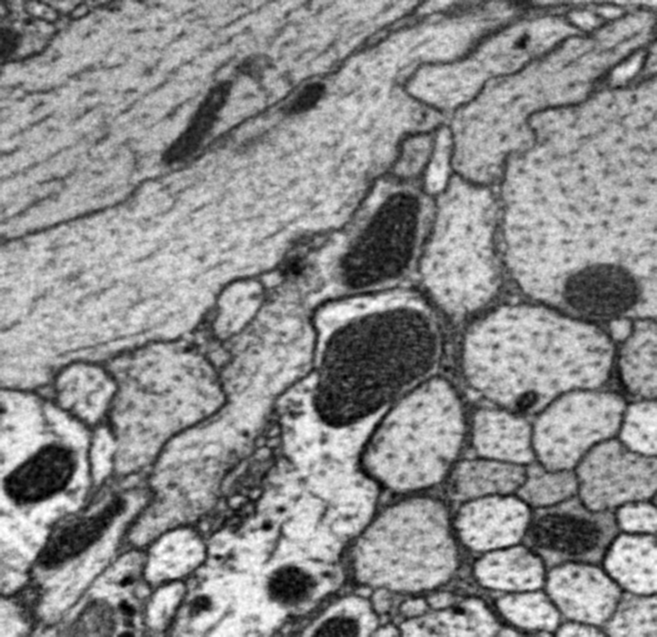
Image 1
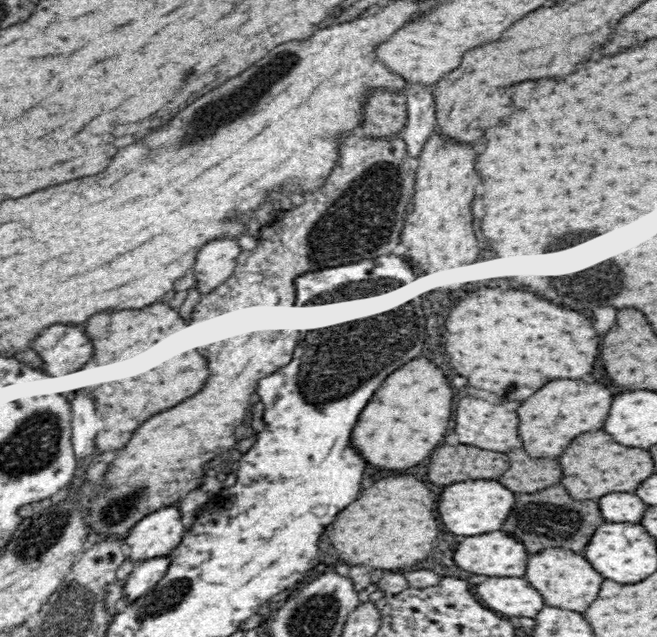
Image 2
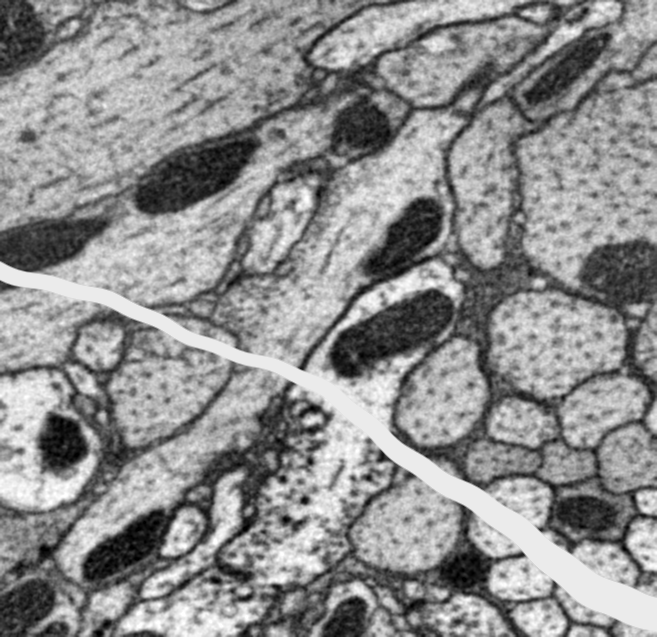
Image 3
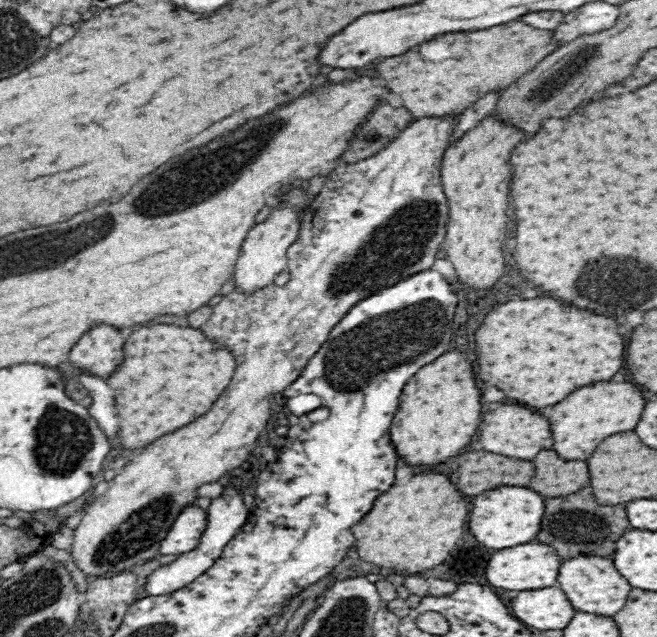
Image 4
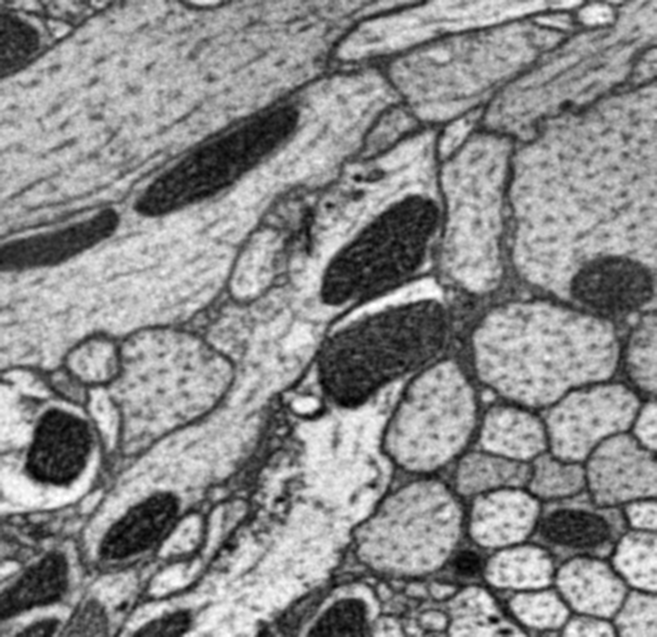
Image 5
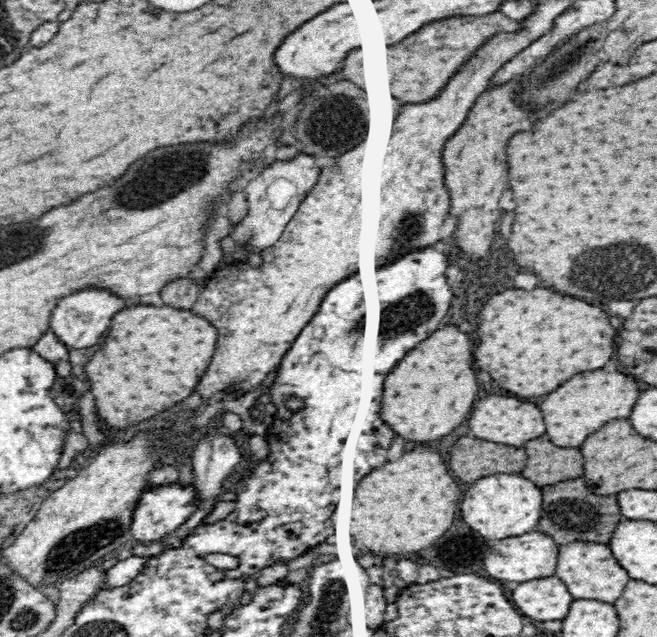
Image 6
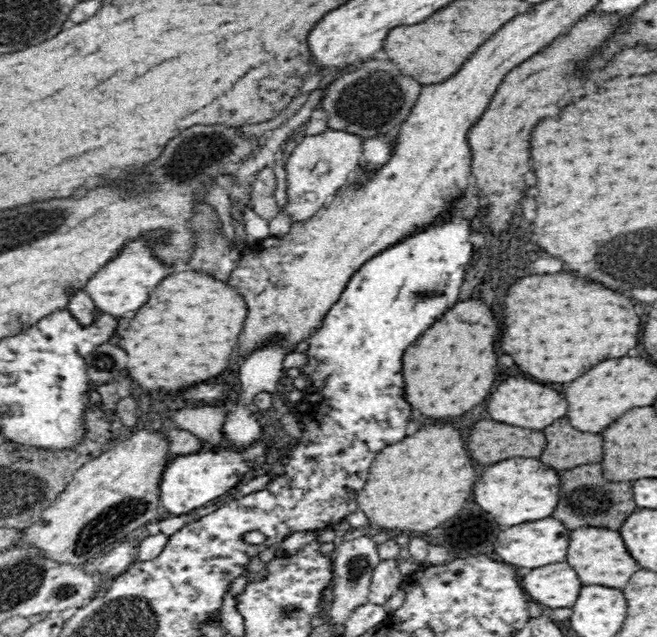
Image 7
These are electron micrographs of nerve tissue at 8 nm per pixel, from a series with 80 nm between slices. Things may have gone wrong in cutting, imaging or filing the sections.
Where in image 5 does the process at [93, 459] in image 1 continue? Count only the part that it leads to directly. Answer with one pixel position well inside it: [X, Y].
[100, 406]

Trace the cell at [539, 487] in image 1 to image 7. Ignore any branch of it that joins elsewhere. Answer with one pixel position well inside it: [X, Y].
[566, 449]

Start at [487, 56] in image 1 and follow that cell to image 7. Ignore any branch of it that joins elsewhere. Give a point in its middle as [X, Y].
[432, 52]

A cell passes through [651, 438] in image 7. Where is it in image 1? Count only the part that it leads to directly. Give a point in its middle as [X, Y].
[640, 478]

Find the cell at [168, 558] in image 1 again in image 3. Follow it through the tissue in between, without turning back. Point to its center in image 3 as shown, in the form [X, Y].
[187, 527]

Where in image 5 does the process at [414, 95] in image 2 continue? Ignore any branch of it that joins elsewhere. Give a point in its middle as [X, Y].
[455, 135]

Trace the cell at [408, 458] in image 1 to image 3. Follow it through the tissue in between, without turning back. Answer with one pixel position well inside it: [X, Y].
[445, 397]

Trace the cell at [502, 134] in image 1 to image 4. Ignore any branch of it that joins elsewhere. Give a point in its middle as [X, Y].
[564, 80]

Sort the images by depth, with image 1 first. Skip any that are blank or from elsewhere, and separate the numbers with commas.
1, 2, 5, 4, 3, 6, 7

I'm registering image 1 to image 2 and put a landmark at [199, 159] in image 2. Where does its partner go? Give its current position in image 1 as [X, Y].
[223, 193]

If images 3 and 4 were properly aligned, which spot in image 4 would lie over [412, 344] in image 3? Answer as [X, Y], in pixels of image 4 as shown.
[408, 351]

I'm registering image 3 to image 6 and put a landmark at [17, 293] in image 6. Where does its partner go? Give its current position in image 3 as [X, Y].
[40, 308]

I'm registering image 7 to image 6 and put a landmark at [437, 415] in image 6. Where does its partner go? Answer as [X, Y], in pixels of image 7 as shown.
[455, 399]

